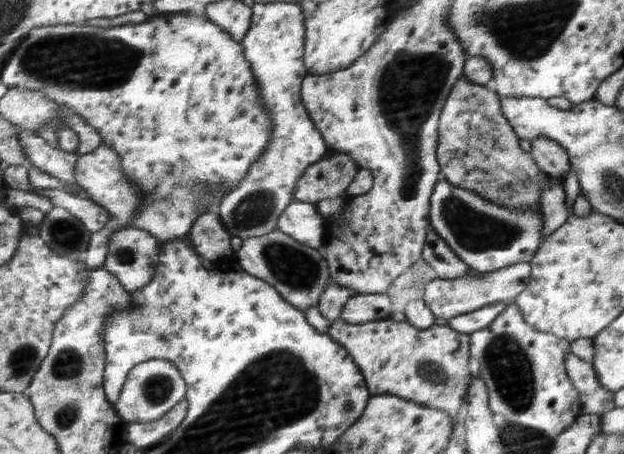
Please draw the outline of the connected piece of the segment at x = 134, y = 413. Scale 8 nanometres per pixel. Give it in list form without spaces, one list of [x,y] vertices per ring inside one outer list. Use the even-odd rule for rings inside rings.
[[[149,359],[149,361],[139,363],[135,368],[129,370],[127,382],[121,388],[120,397],[117,398],[113,404],[116,407],[117,413],[128,423],[147,423],[163,417],[171,407],[177,405],[179,401],[187,397],[187,391],[188,385],[186,385],[181,378],[179,369],[177,369],[169,359]]]

